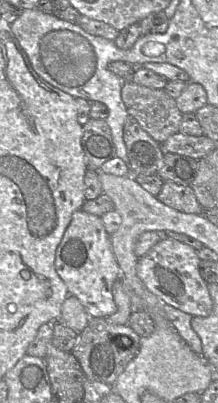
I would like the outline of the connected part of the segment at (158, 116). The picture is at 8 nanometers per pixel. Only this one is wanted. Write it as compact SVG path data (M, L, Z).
M124 79L121 96L128 114L158 143L179 132L183 114L165 89L148 88Z

